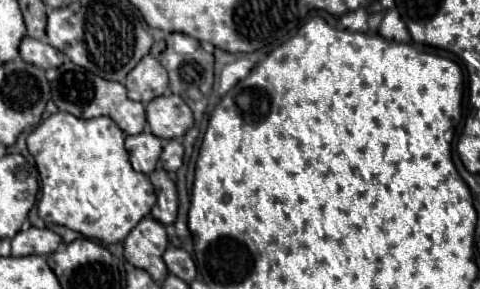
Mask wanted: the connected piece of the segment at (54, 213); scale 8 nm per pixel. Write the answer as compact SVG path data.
M56 112L34 128L26 144L40 172L42 198L38 202L38 214L46 224L62 224L68 226L70 230L84 234L86 238L104 244L116 244L122 242L128 236L128 232L146 214L150 214L152 206L156 204L156 192L148 176L136 172L128 160L128 152L124 148L124 132L108 116L84 120L68 112Z

